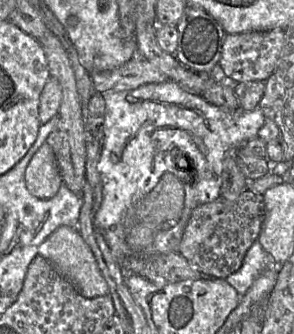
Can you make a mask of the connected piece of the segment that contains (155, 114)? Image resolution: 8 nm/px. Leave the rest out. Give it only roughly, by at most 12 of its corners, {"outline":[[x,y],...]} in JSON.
{"outline":[[171,80],[104,92],[94,218],[126,256],[178,252],[260,107]]}

